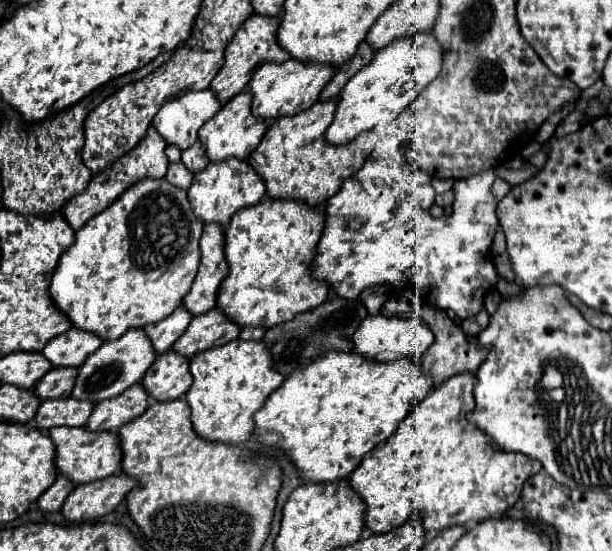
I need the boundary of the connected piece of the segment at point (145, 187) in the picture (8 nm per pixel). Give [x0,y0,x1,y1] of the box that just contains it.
[50,178,204,340]

